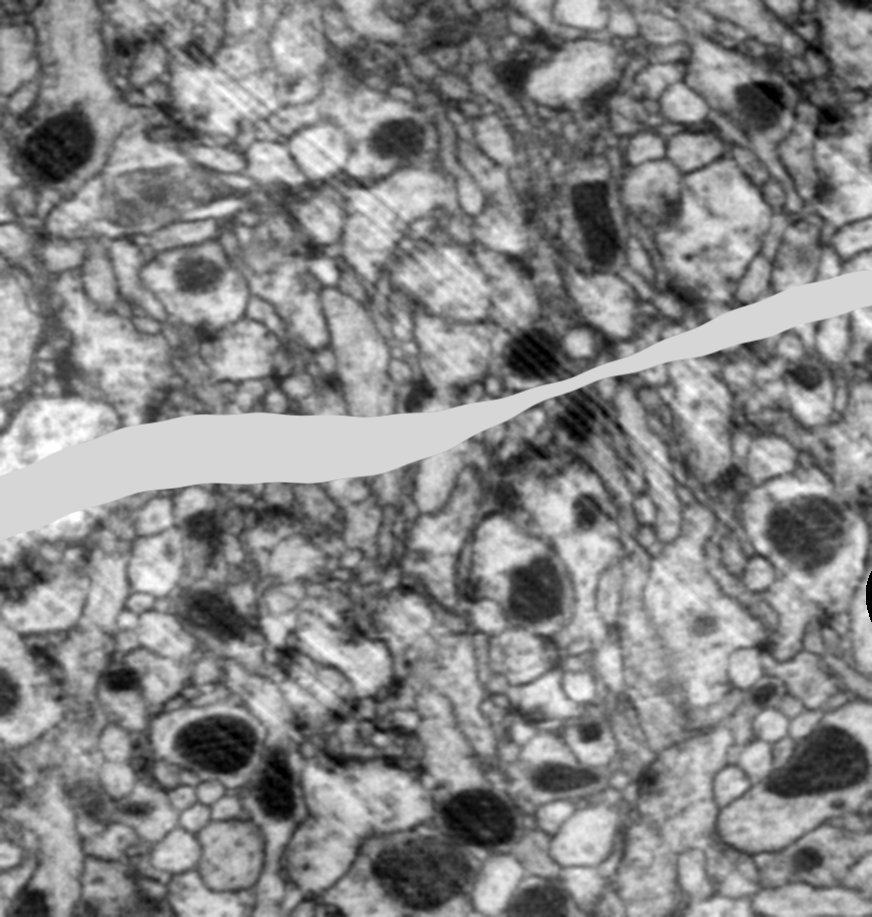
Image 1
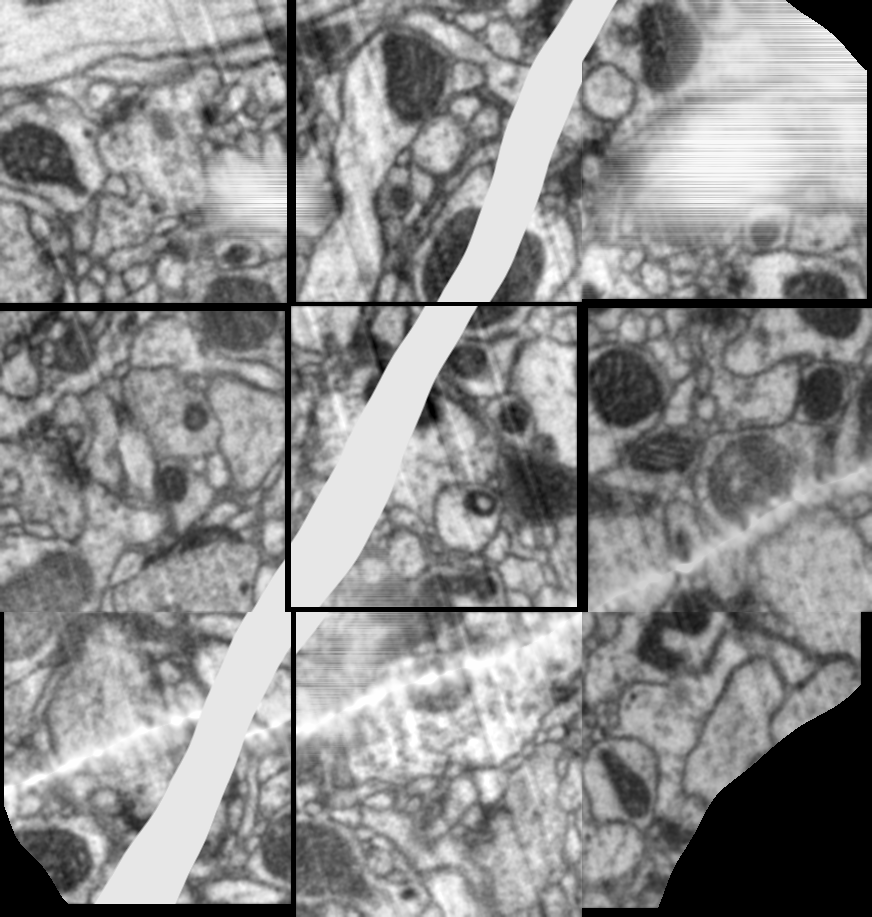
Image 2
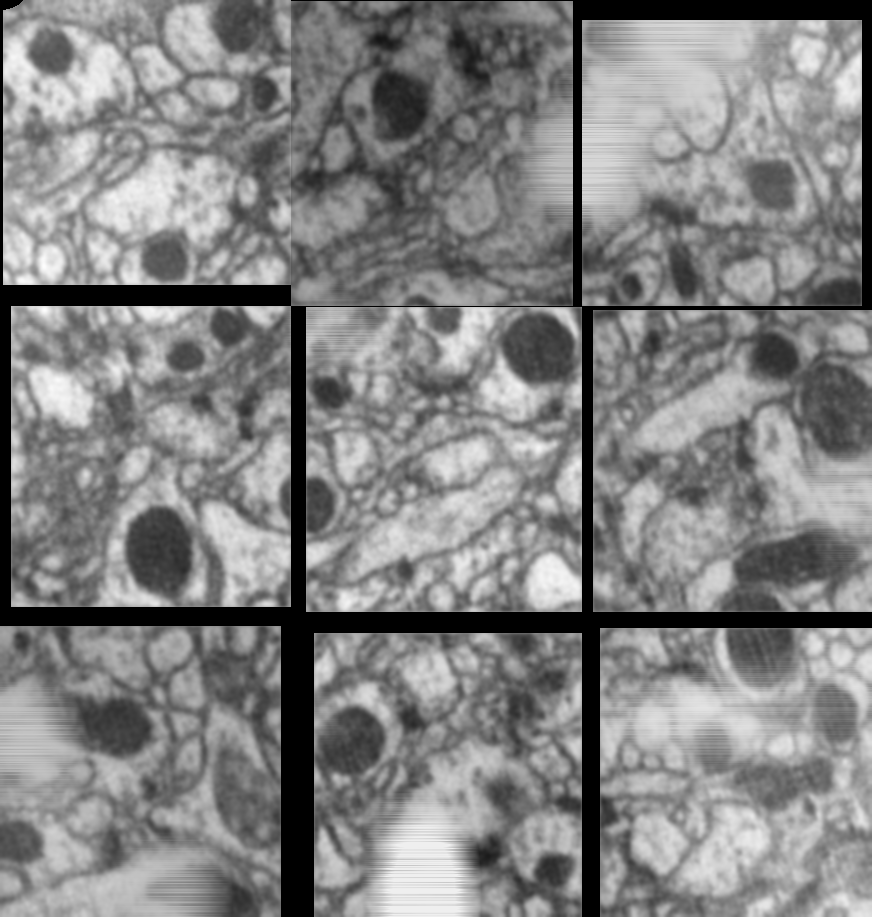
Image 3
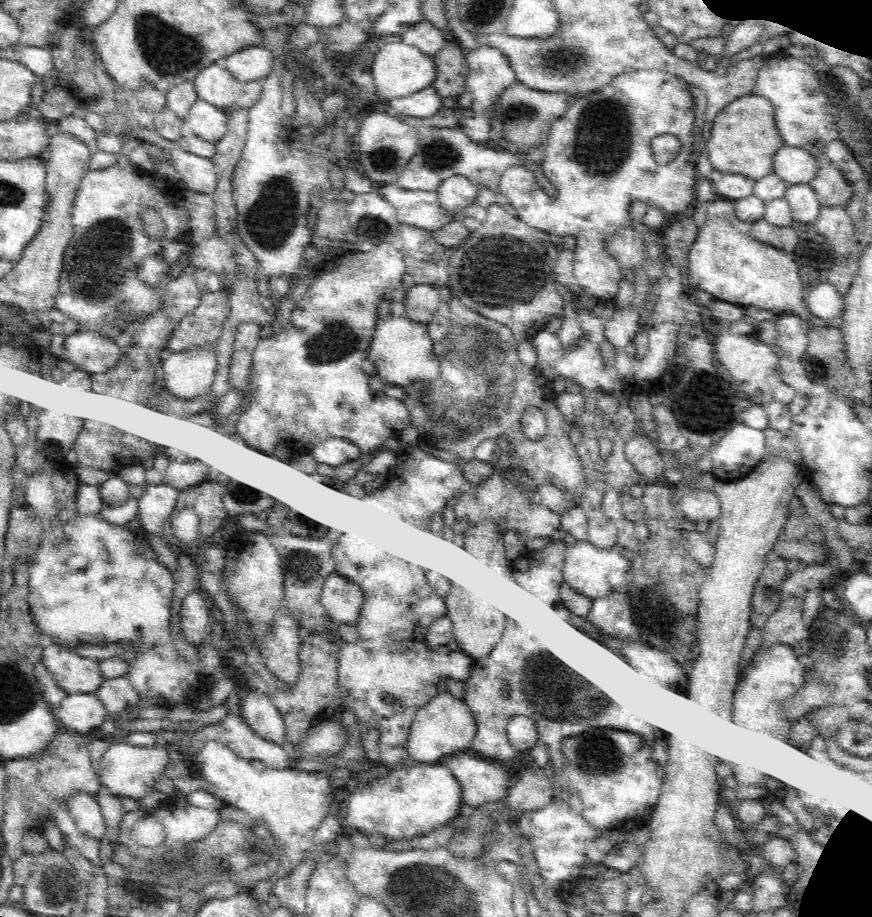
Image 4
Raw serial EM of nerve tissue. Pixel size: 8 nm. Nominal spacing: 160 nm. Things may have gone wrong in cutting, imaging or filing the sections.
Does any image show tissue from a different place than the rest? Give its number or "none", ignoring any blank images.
2

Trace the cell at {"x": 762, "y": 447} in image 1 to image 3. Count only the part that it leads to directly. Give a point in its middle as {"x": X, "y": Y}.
{"x": 338, "y": 148}

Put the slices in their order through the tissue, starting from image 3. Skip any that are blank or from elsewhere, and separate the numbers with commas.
3, 1, 4

